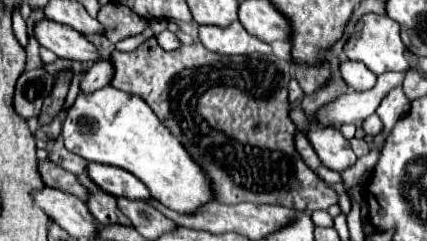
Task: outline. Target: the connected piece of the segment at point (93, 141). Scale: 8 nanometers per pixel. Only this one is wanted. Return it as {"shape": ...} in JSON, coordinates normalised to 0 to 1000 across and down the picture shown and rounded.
{"shape":[[[260,349],[213,390],[185,382],[157,448],[148,498],[148,589],[157,622],[208,672],[279,689],[316,722],[368,822],[400,871],[457,880],[466,855],[499,830],[485,730],[396,531],[363,481],[344,423],[316,390],[269,373]]]}

